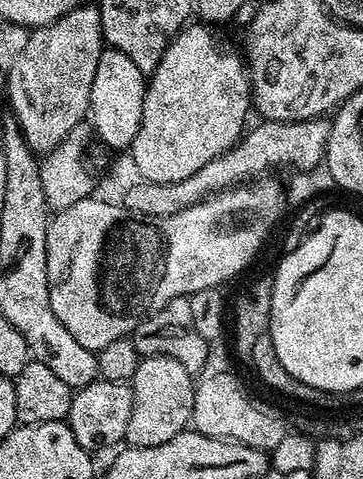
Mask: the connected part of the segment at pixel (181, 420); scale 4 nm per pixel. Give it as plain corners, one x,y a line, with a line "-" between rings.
163,354
143,357
136,368
132,385
134,399
132,416
128,420
128,432
124,439
126,446
156,448
156,444
172,440
172,436
191,425
196,382
184,368
184,364
180,364
180,360
172,360
172,356

